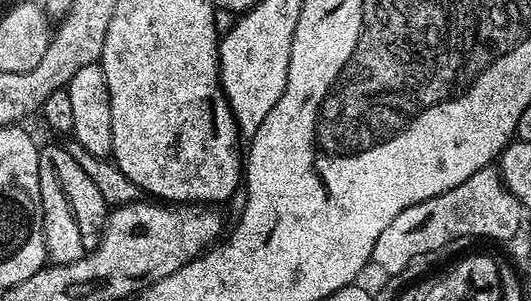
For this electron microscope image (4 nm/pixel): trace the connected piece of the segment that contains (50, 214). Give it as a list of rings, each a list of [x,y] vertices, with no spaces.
[[[64,145],[43,146],[39,150],[38,172],[47,256],[54,263],[74,263],[98,248],[98,240],[104,234],[108,206],[95,182],[84,173],[84,169],[80,169]]]

